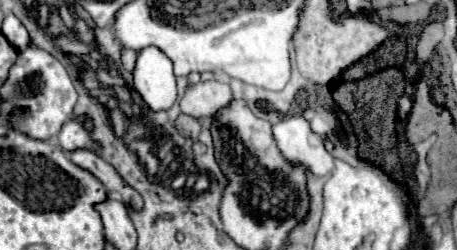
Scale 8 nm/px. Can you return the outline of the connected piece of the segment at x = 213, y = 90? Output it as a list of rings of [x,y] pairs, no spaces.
[[[219,80],[199,82],[193,88],[189,88],[181,100],[183,114],[189,114],[193,118],[211,118],[219,108],[227,108],[231,104],[233,92],[231,86]]]

